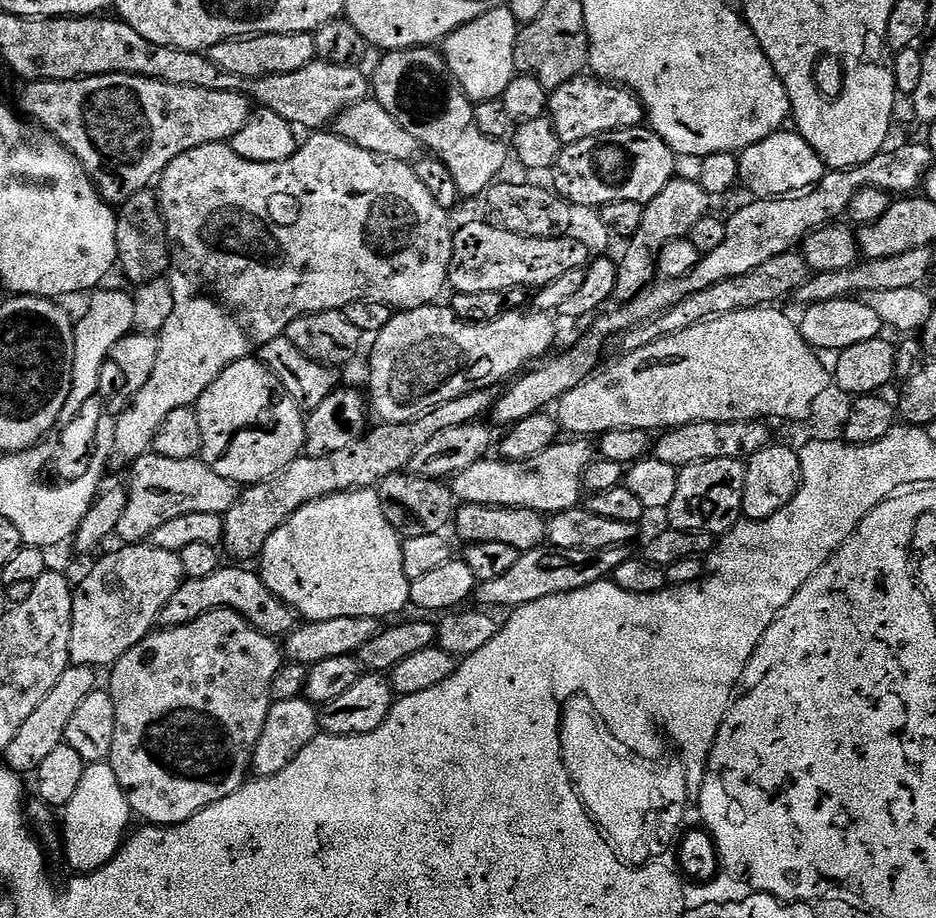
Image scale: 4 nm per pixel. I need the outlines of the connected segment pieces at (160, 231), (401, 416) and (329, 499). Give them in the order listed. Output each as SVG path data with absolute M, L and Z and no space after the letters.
M155 191L139 192L134 194L134 198L119 205L116 212L116 258L118 268L133 280L133 285L149 284L152 280L165 275L170 264L168 235Z
M435 303L397 311L392 321L381 332L375 333L372 357L368 360L368 384L372 387L370 408L375 415L376 412L380 415L379 419L383 423L408 424L423 412L450 402L450 398L462 398L483 388L491 389L492 384L506 379L507 376L515 377L533 362L543 361L553 351L551 348L556 340L556 324L549 313L509 310L502 318L485 324L474 324L457 316L451 307L440 307L439 303Z
M349 490L347 492L336 492L333 496L323 496L321 500L310 502L302 506L290 517L281 528L274 530L270 538L266 538L266 546L261 550L258 557L258 571L262 582L283 602L288 605L293 613L301 612L305 621L329 620L330 618L354 618L355 616L375 616L385 618L400 612L410 604L410 581L406 578L406 570L402 570L402 537L395 532L382 514L382 502L379 491L376 490Z

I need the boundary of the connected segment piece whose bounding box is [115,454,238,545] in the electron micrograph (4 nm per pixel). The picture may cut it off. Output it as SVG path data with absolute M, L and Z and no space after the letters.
M155 454L139 456L131 465L132 481L126 484L128 501L126 511L115 530L125 545L147 541L170 518L182 518L182 514L223 514L234 506L238 495L237 485L222 474L214 474L203 459L179 460L162 458Z

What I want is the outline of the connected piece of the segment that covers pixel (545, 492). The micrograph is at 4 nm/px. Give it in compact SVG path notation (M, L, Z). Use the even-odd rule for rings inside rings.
M576 438L573 444L558 442L538 458L529 460L505 460L503 458L485 458L474 462L462 470L451 481L450 487L457 501L465 504L493 504L503 508L525 508L545 514L565 512L567 508L577 507L584 492L584 475L597 459L598 452L593 441L588 438Z

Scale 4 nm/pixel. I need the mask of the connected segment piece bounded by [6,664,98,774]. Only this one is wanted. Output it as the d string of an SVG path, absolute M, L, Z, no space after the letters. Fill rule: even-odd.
M72 664L65 670L62 678L58 678L58 686L54 686L54 690L50 690L50 694L46 694L46 698L42 698L38 710L34 710L34 714L30 714L30 718L26 718L22 730L18 730L18 734L14 734L14 742L10 742L6 753L8 767L21 774L27 774L27 772L32 774L35 773L38 766L42 766L42 761L58 745L64 743L66 726L70 726L70 718L74 718L74 710L78 710L82 698L86 698L86 694L97 691L96 676L98 676L97 669L87 668L81 664Z

